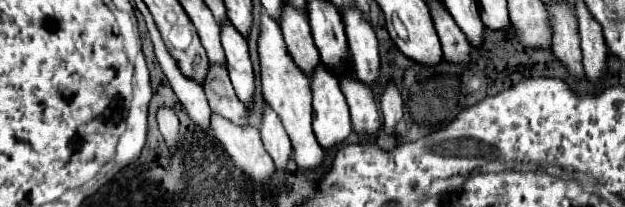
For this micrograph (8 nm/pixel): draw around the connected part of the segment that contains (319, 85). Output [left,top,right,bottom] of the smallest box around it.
[312,62,352,148]

